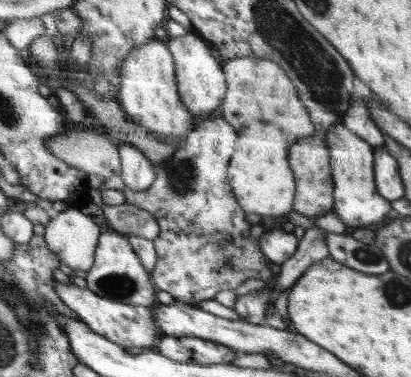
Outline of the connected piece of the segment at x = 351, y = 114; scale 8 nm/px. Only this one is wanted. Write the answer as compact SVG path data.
M352 94L350 102L351 105L348 106L347 113L343 118L343 125L348 130L354 131L360 138L371 143L374 148L384 146L385 138L382 131L375 125L362 96Z

